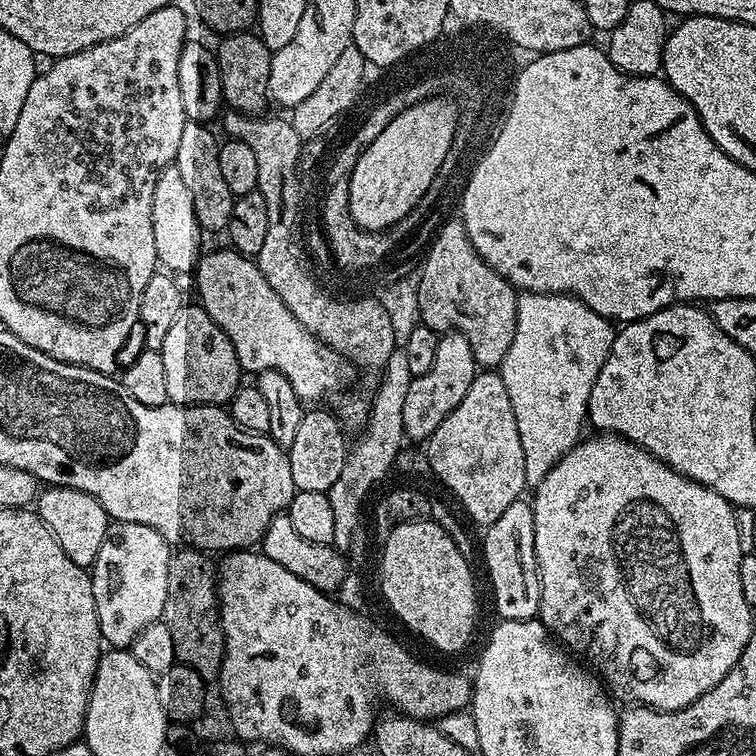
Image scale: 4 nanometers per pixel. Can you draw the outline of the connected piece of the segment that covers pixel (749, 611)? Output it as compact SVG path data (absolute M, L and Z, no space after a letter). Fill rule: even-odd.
M596 434L593 440L581 439L553 466L550 474L546 474L546 478L535 485L534 492L536 497L531 497L530 503L534 514L536 565L540 571L538 618L565 649L585 661L592 660L591 667L610 689L613 697L621 696L628 700L624 702L656 708L659 712L677 712L679 708L690 706L702 698L702 694L718 686L718 682L730 674L738 658L742 658L742 650L746 650L746 642L750 642L750 634L754 631L754 609L746 602L746 597L742 594L742 581L738 578L742 555L742 524L739 519L736 521L738 512L731 502L722 498L722 494L675 472L666 462L645 448L639 448L633 440L615 434Z

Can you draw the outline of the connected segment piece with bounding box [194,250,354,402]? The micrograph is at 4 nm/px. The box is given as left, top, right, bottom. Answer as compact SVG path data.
M205 251L194 269L194 277L200 307L208 311L232 343L241 369L251 374L278 370L286 376L286 382L290 382L301 402L320 402L331 392L339 393L348 375L354 372L353 365L308 333L302 322L286 310L282 298L274 294L255 259L242 252L227 251Z

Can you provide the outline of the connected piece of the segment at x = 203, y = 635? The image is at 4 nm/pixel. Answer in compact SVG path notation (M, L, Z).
M187 546L169 555L162 622L170 630L177 661L190 666L205 682L212 682L219 677L224 661L224 635L220 625L218 576L214 564L208 560L211 559L205 553Z

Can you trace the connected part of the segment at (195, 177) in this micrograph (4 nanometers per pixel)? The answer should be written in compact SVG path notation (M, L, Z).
M195 122L182 126L182 138L178 141L178 154L174 166L182 173L182 179L190 189L190 198L194 200L194 214L198 218L201 229L205 233L223 233L230 222L234 197L230 186L226 186L222 178L222 170L218 167L220 144L210 129L208 124Z

